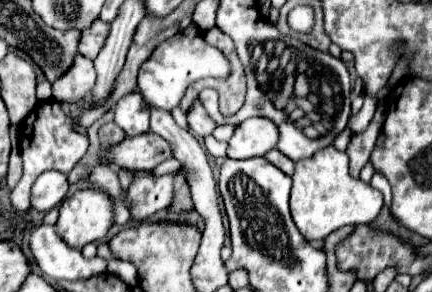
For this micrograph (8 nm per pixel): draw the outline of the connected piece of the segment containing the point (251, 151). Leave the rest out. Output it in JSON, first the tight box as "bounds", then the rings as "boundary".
{"bounds":[227,118,279,160],"boundary":[[[251,118],[237,126],[233,138],[229,140],[227,156],[235,160],[265,156],[279,142],[279,130],[273,120]]]}

